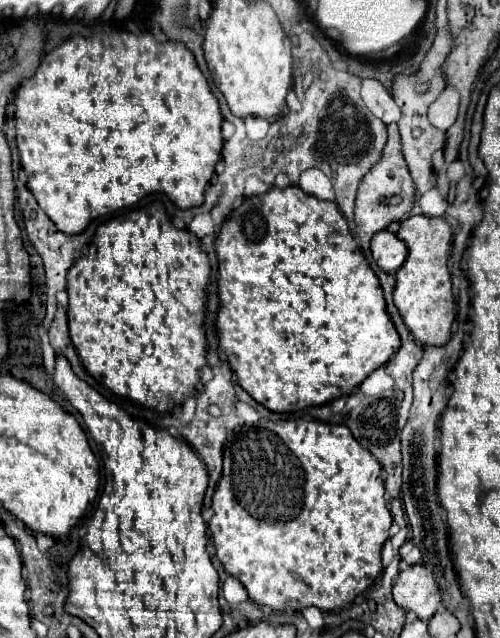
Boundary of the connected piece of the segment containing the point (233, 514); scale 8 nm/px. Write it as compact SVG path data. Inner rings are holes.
M281 420L275 422L271 428L243 428L239 432L235 432L227 442L225 442L225 450L223 450L223 476L217 484L217 490L213 494L213 506L215 516L209 522L209 532L217 550L217 558L221 560L223 568L235 576L247 590L249 600L253 600L259 606L267 606L273 612L285 612L287 606L291 606L291 610L301 612L307 606L315 606L321 612L333 612L339 608L349 608L353 604L353 600L371 584L375 584L375 580L381 576L383 572L383 564L381 564L381 550L383 544L389 540L389 528L391 528L391 512L387 508L387 500L385 500L385 486L383 486L383 478L381 478L381 464L377 462L377 458L367 452L353 436L351 430L343 424L329 424L329 422L315 422L315 420Z

